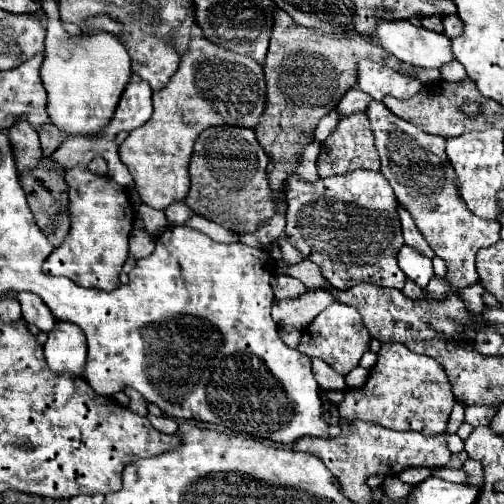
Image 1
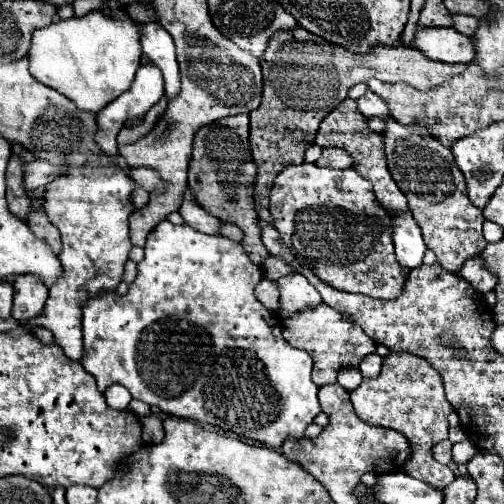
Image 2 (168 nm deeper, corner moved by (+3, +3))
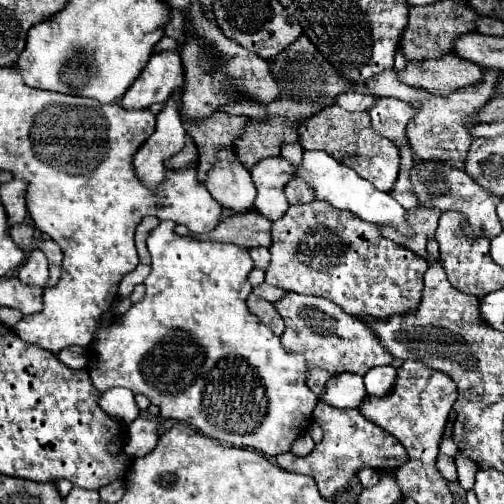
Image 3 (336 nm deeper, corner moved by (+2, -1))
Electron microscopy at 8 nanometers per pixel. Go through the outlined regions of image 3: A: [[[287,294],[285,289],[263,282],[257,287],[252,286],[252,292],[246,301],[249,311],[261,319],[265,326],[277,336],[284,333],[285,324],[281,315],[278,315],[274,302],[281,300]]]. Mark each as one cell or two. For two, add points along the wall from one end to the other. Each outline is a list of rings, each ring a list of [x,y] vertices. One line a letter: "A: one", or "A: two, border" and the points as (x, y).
A: two, border (252, 292), (263, 298), (273, 302)

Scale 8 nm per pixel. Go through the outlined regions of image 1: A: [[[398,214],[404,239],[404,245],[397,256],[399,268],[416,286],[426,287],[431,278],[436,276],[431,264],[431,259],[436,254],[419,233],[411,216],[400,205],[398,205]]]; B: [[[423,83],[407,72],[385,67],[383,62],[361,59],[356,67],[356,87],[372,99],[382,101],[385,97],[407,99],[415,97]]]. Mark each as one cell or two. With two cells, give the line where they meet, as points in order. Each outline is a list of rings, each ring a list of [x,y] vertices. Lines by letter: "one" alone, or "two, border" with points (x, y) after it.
A: two, border (404, 245), (409, 245), (430, 259)
B: one

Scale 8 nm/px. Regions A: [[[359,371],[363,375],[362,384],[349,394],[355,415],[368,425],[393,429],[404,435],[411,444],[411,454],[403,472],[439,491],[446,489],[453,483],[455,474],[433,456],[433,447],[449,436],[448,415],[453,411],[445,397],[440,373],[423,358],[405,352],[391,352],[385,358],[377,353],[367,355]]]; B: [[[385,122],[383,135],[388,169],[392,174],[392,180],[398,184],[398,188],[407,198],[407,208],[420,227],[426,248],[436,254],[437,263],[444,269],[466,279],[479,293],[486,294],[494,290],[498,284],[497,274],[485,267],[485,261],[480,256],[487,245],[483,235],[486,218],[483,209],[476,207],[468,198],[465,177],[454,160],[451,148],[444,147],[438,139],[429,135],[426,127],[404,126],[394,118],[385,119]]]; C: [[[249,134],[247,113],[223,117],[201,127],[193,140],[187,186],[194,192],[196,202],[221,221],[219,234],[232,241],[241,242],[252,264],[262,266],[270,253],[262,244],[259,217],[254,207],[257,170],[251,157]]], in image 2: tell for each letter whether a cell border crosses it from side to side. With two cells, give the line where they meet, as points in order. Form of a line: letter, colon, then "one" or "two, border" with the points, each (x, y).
A: two, border (383, 358), (379, 374), (375, 377), (363, 378)
B: two, border (479, 255), (470, 256), (461, 265), (458, 273)
C: two, border (221, 222), (233, 222), (242, 232), (241, 241)

